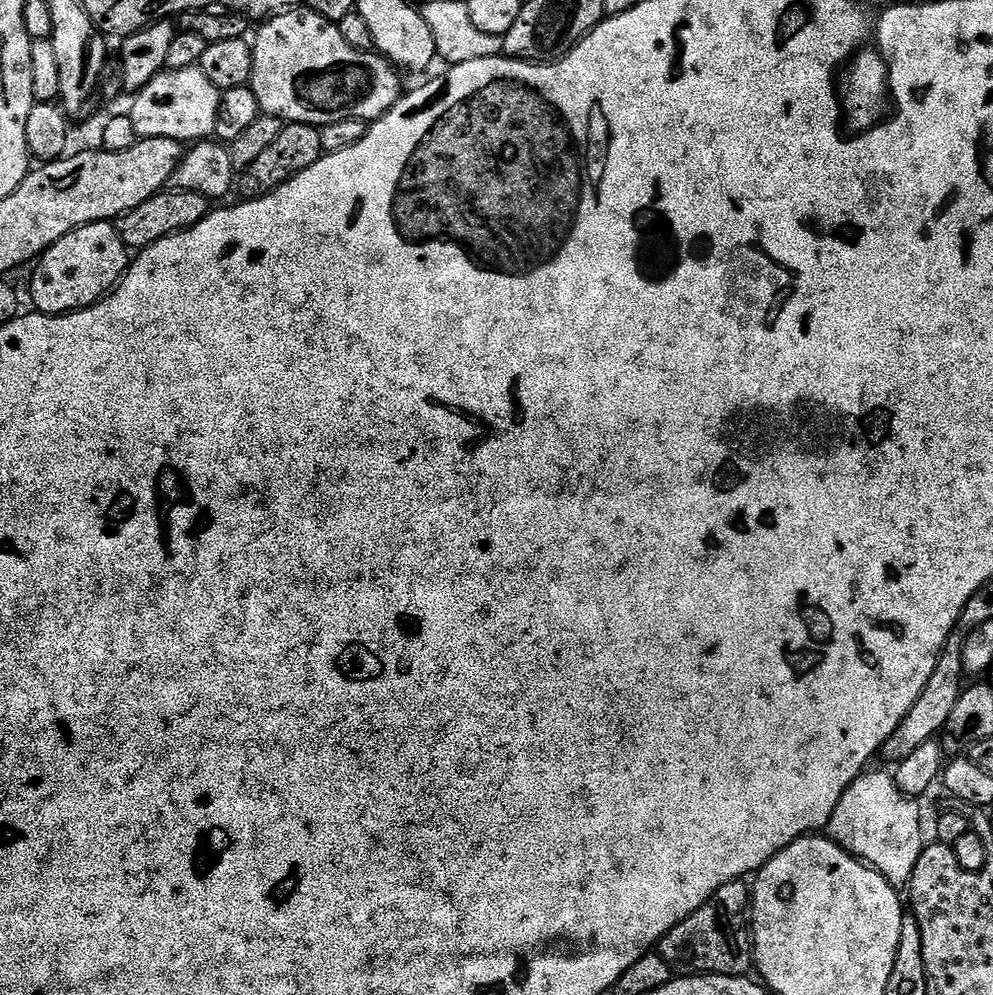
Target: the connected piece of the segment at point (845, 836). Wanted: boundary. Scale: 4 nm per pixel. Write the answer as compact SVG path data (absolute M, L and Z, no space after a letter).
M872 771L861 773L847 788L824 832L830 840L882 873L893 888L902 890L907 887L914 866L926 847L919 803L897 788L891 773Z

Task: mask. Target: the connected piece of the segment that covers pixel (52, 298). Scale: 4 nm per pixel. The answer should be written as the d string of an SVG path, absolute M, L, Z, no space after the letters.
M99 220L97 224L84 224L70 234L58 238L54 246L50 246L35 261L32 272L32 304L37 313L45 316L65 316L68 312L80 312L104 299L120 279L128 271L130 250L122 242L120 232L115 223Z

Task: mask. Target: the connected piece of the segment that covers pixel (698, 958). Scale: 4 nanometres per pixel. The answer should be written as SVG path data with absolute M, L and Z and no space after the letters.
M735 880L722 886L690 918L678 922L670 934L661 938L658 951L673 973L680 976L748 976L754 964L749 885Z

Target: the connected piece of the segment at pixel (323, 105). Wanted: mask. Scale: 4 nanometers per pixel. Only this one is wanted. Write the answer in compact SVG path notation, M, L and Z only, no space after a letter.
M307 6L277 12L256 32L252 44L254 70L250 85L258 98L260 111L266 116L277 116L279 120L293 124L323 126L330 122L342 122L346 118L374 121L380 119L400 101L402 87L397 65L373 50L354 50L346 38L342 38L340 25L322 18L322 14Z

